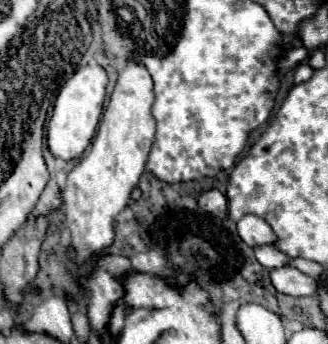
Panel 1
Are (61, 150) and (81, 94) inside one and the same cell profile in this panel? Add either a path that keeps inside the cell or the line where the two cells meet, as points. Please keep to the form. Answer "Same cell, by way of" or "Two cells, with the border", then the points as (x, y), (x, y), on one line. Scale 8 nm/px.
Same cell, by way of (76, 122)

